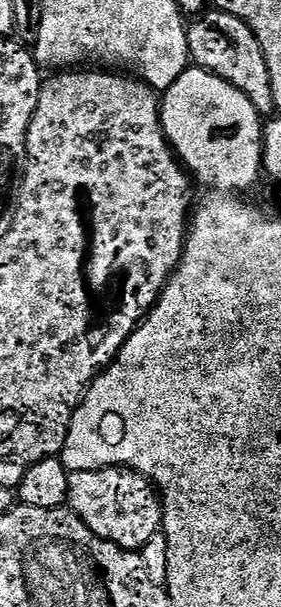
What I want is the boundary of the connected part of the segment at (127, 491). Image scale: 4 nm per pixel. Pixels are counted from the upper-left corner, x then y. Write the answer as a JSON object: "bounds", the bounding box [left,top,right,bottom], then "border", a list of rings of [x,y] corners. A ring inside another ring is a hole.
{"bounds":[73,467,164,551],"border":[[[115,467],[113,469],[92,469],[88,473],[81,474],[82,489],[88,496],[83,501],[73,502],[73,512],[78,518],[94,532],[97,537],[102,537],[106,541],[116,543],[122,549],[132,549],[135,551],[145,550],[145,545],[154,536],[163,532],[162,516],[164,514],[164,501],[159,490],[149,477],[139,473],[136,469],[123,469]]]}

